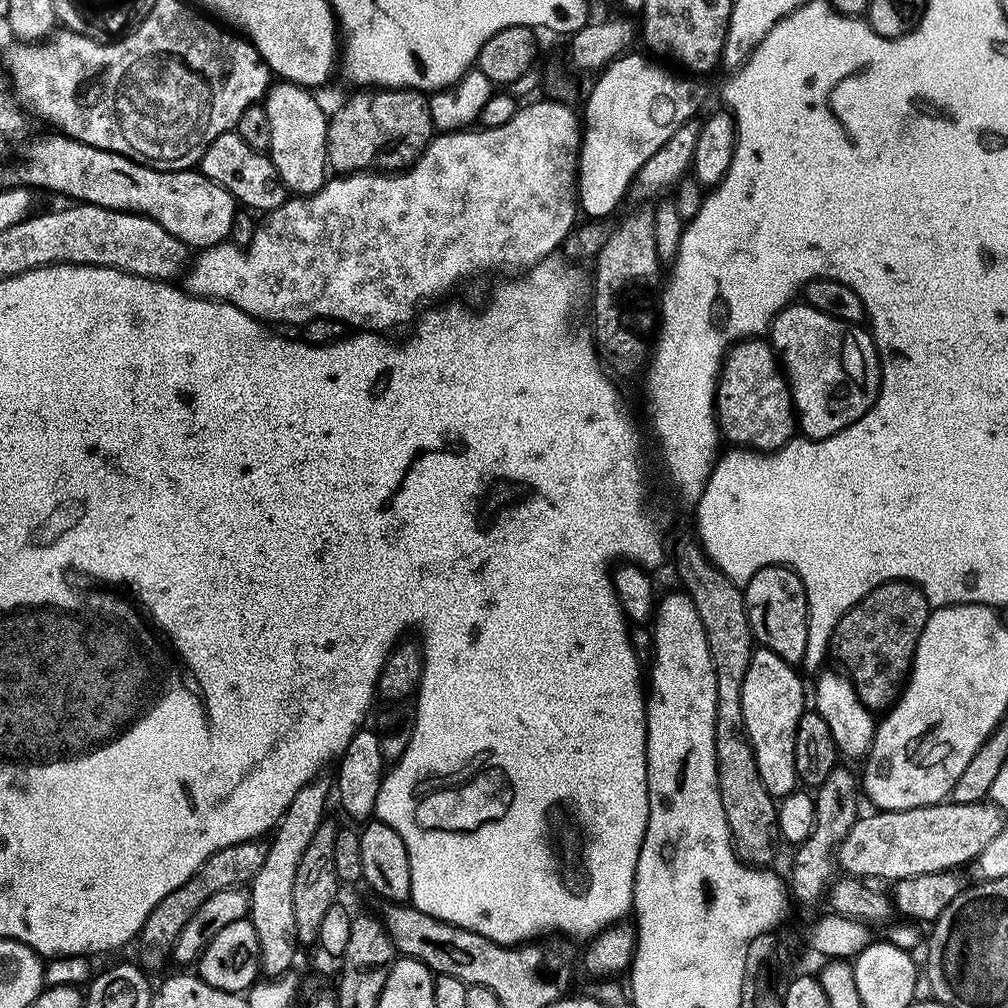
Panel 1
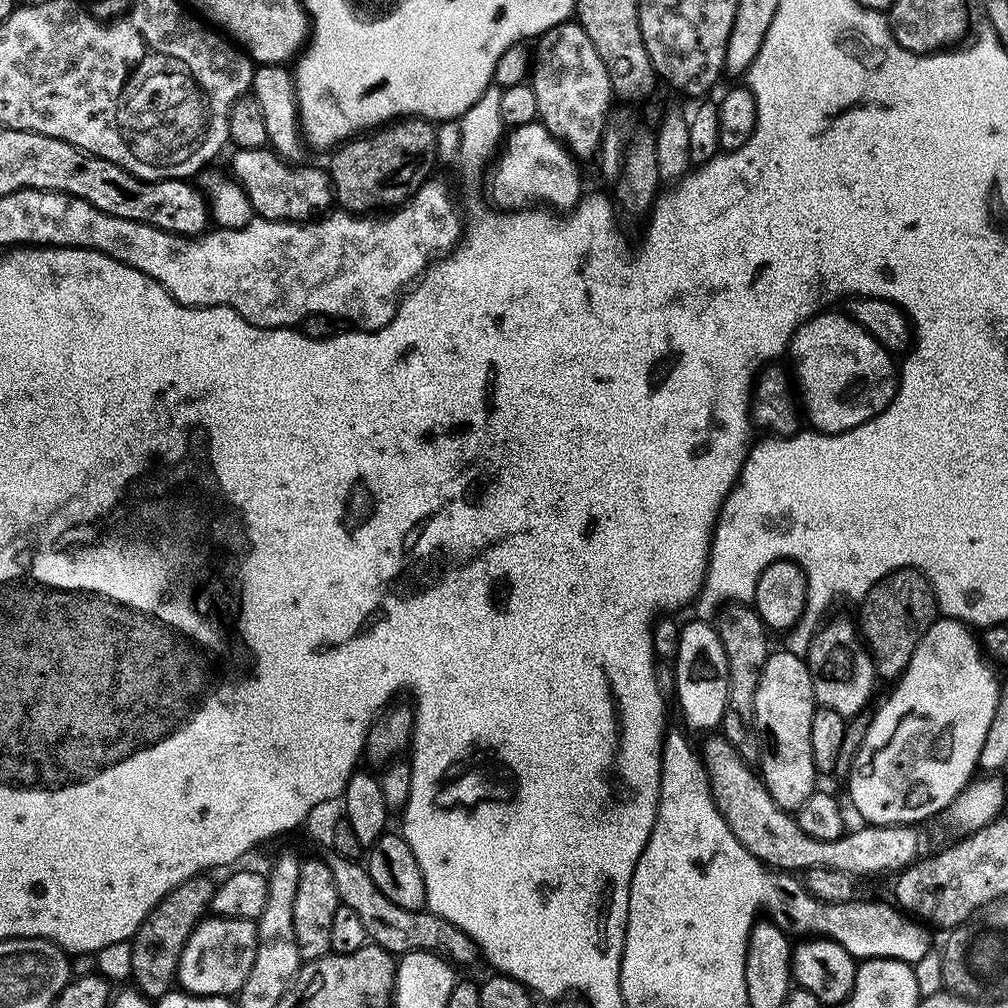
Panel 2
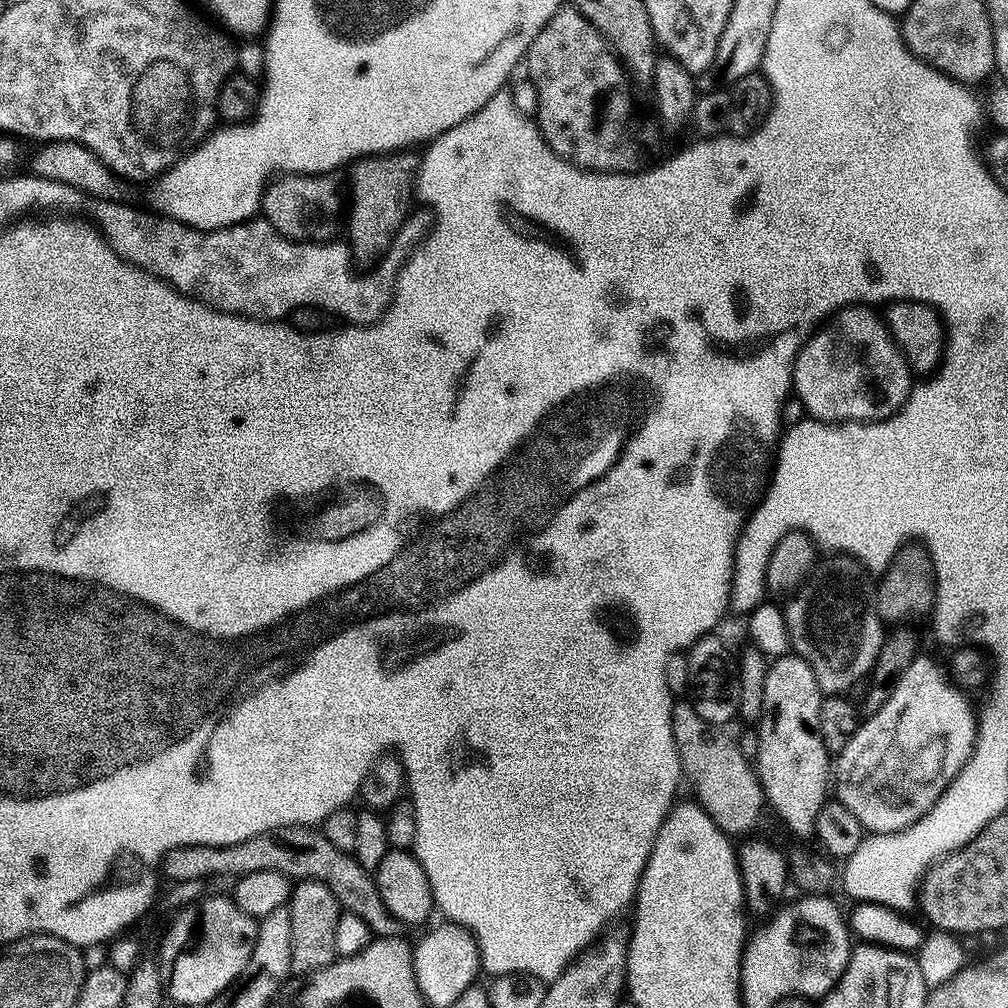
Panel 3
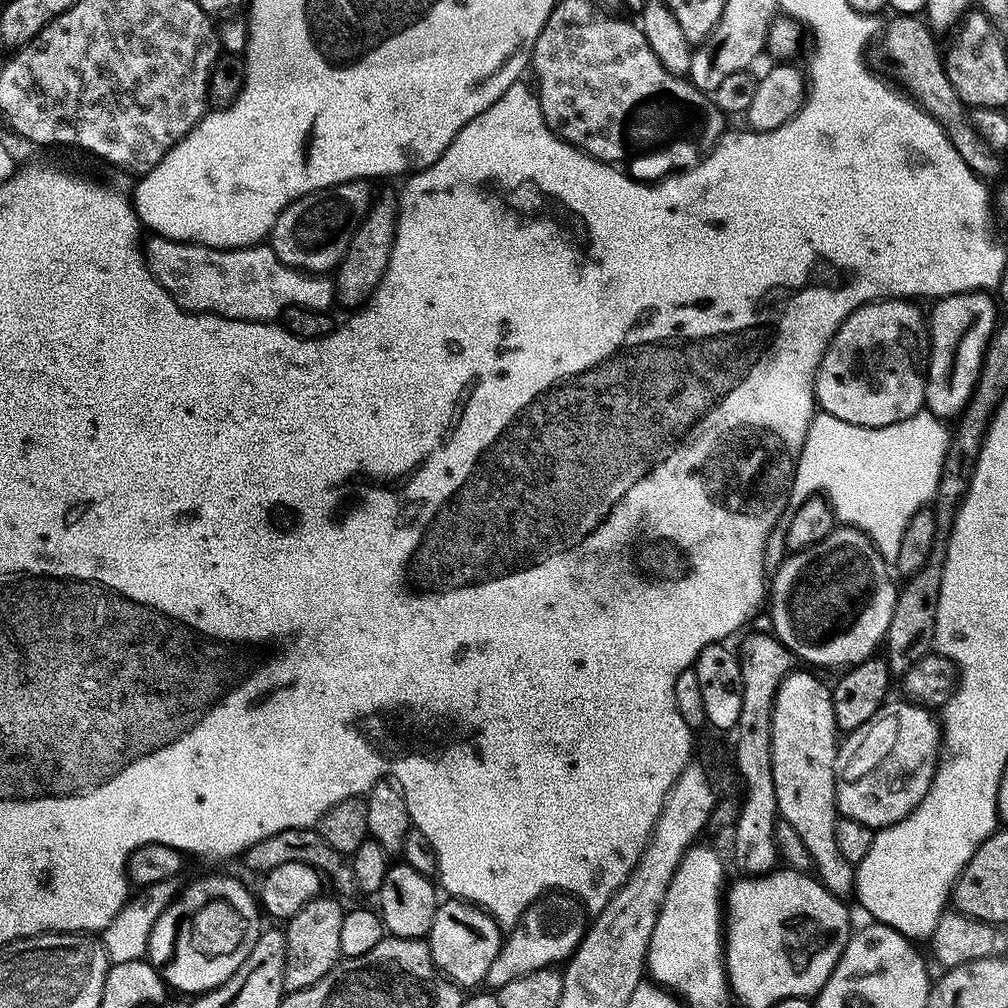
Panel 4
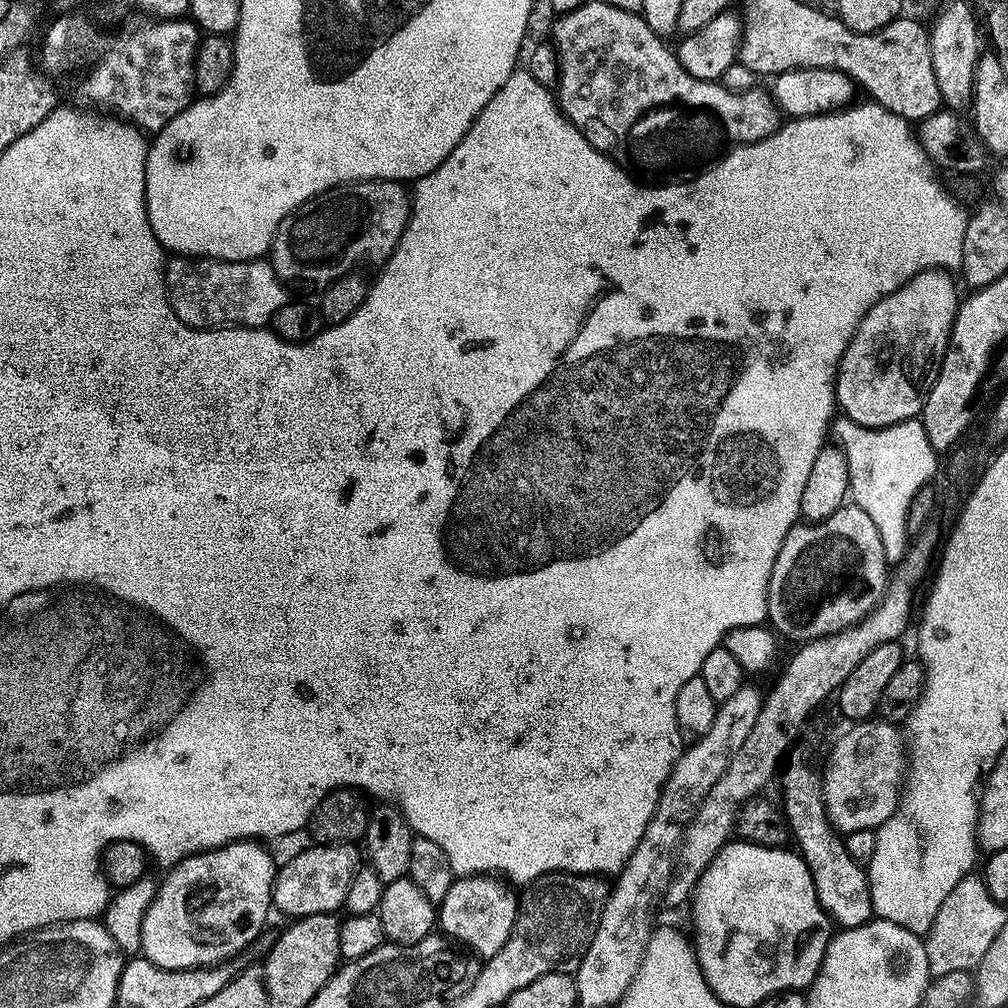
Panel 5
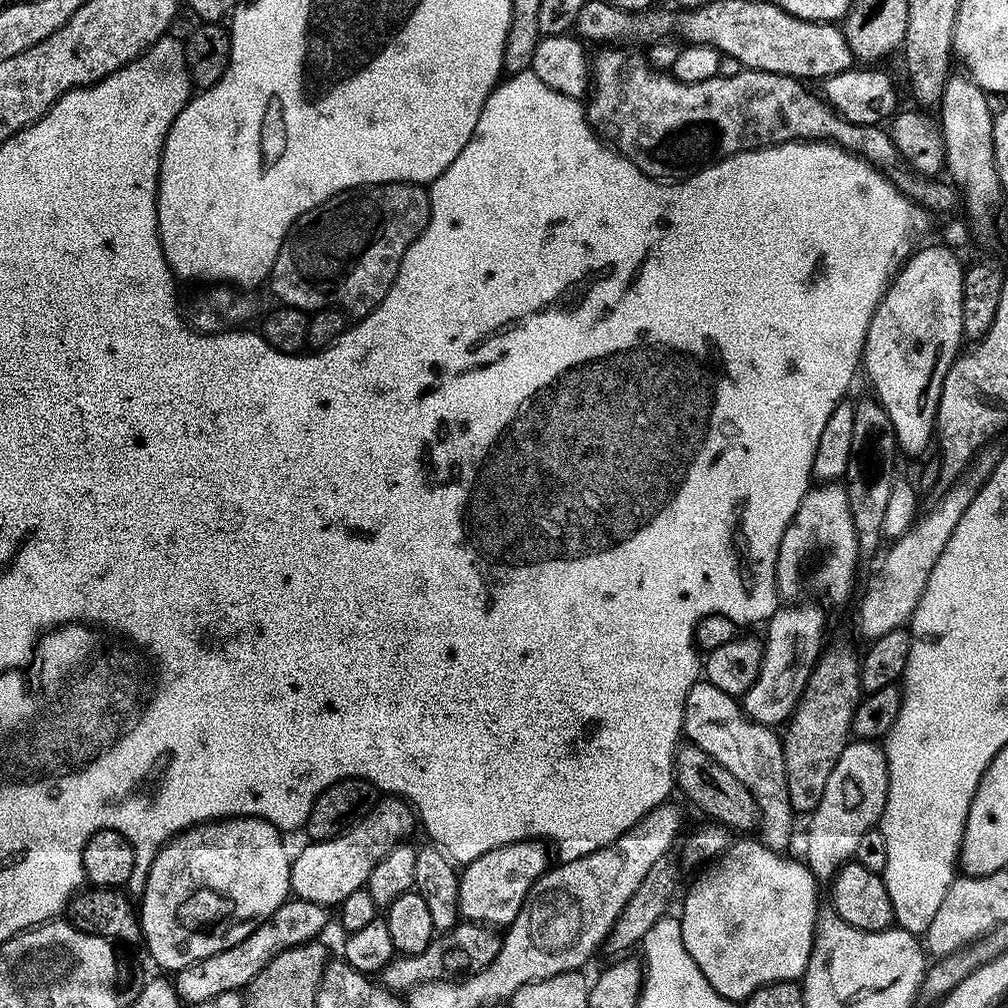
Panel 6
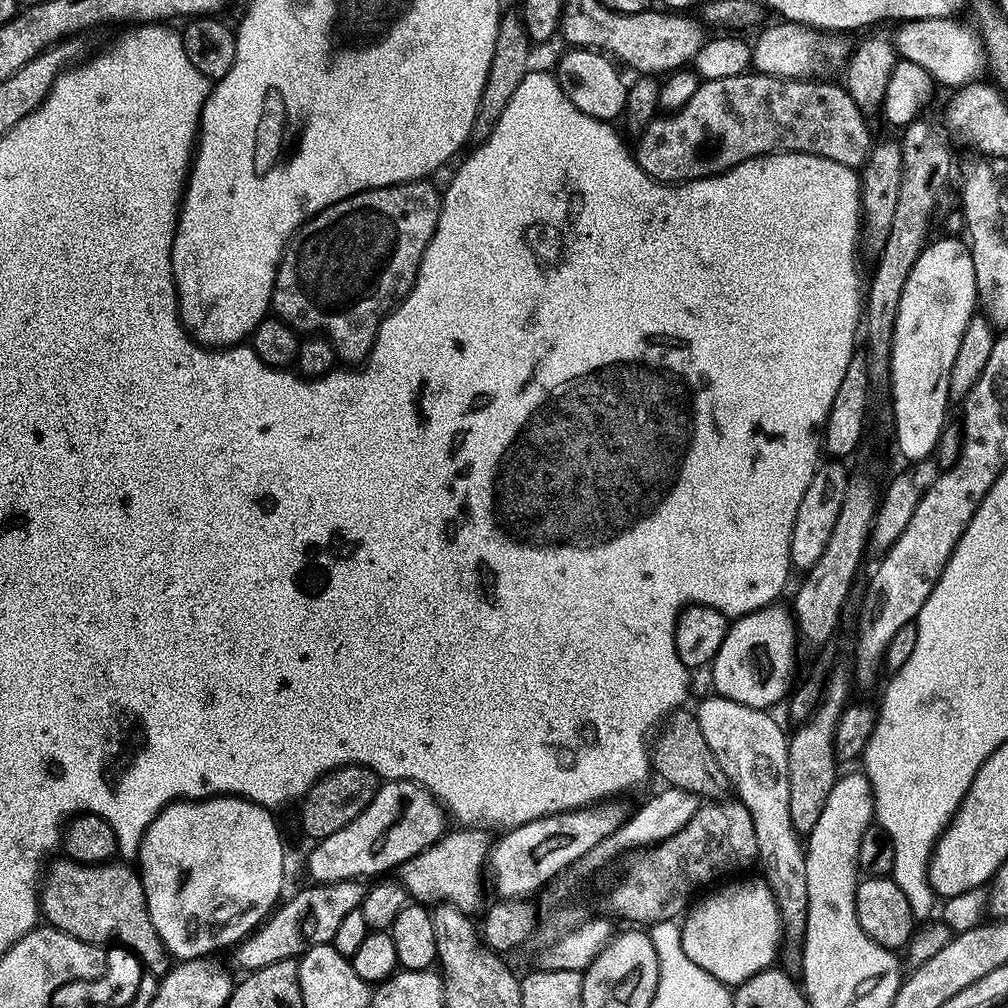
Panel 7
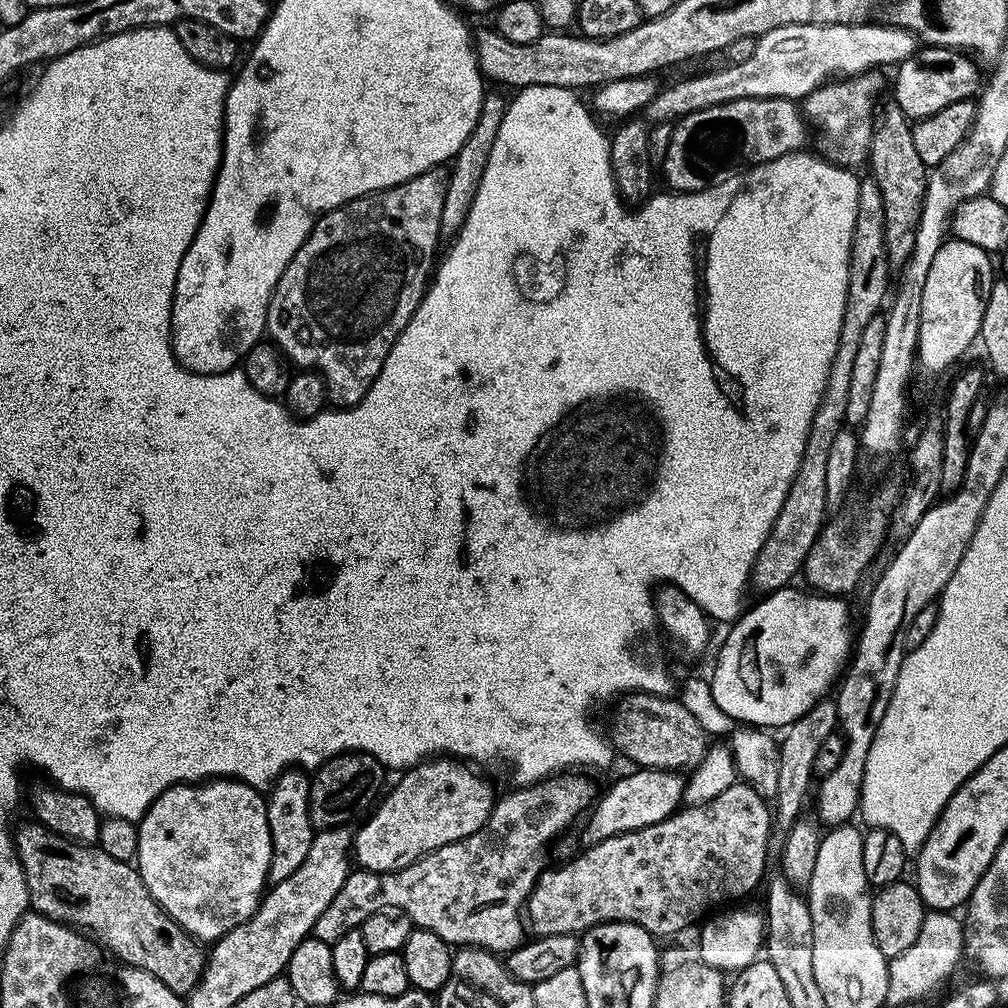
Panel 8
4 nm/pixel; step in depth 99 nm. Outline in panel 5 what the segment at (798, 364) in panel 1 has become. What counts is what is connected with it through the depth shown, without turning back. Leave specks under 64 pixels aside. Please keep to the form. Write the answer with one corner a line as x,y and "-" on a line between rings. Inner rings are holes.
931,268
925,272
919,272
914,278
906,281
898,290
894,290
886,298
882,298
862,318
862,322
856,328
856,332
850,338
846,350
840,355
840,362
836,365
836,403
839,411
855,424
861,424
863,428
886,428
890,424
901,424
903,420
917,419
924,411
924,403
934,386
934,382
940,373
940,363
944,361
944,355
948,349
948,339
952,333
952,323
956,317
958,296
956,300
956,284
951,280
947,271

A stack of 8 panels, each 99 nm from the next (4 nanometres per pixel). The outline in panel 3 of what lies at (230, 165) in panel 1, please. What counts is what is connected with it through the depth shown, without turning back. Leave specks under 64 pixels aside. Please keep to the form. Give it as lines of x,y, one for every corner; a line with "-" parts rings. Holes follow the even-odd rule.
284,174
273,179
264,189
262,216
274,226
277,234
286,240
323,244
337,239
342,217
346,212
346,196
340,193
340,184
332,174
297,176

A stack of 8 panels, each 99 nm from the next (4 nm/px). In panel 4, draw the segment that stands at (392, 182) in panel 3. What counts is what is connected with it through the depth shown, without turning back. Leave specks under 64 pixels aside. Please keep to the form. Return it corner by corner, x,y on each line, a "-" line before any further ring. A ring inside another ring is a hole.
377,195
371,208
364,215
364,221
350,238
350,246
346,254
334,269
334,287
336,289
335,303
341,304
347,310
356,310
371,301
372,293
380,284
380,279
386,274
386,266
390,262
390,250
396,241
396,217
398,215
398,200
395,195

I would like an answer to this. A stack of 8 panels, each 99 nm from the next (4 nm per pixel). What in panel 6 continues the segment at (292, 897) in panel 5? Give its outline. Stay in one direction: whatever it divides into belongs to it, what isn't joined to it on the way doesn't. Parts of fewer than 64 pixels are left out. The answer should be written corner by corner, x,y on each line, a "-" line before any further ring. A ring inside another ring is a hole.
385,795
377,799
373,808
352,825
347,832
329,840
305,843
300,853
291,857
291,895
321,906
338,906
350,894
361,891
370,878
374,866
378,865
393,847
407,841
412,831
417,831
418,817
411,804
399,796

